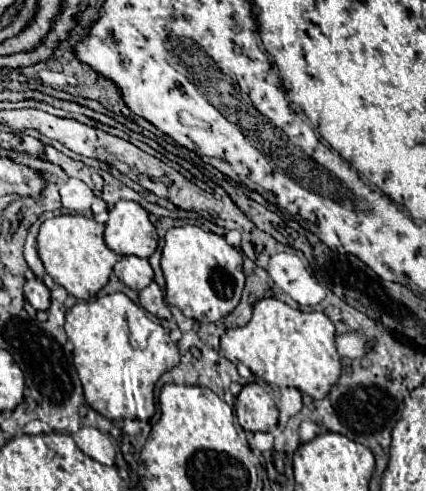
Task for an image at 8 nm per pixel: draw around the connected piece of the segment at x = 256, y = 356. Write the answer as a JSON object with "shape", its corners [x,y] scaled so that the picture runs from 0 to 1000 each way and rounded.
{"shape":[[[650,607],[608,611],[575,664],[538,668],[519,684],[514,721],[547,741],[575,741],[636,786],[688,786],[730,811],[763,811],[800,762],[782,656],[758,635],[707,635]]]}

